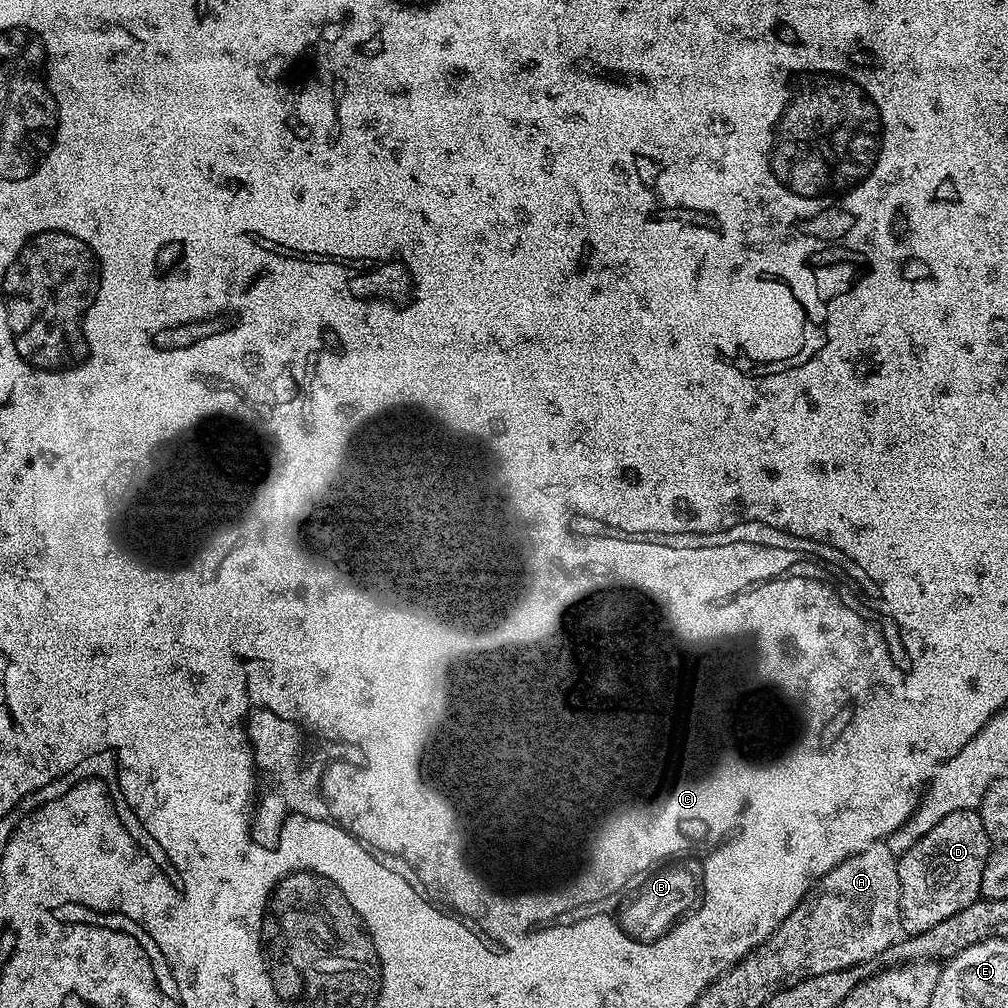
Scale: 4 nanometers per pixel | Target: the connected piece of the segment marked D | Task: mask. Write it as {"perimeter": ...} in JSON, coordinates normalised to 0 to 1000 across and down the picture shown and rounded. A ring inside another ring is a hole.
{"perimeter":[[[957,804],[938,808],[921,824],[903,843],[895,846],[889,854],[891,859],[891,875],[893,876],[893,924],[902,929],[910,929],[923,919],[931,919],[931,915],[938,915],[950,907],[950,903],[958,903],[958,899],[973,892],[974,863],[978,859],[978,851],[982,844],[982,834],[974,819],[971,805]]]}

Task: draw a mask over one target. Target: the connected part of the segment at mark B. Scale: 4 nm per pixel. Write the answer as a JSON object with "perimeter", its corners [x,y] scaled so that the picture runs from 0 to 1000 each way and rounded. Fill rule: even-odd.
{"perimeter":[[[667,845],[667,849],[655,849],[655,853],[647,853],[643,861],[627,865],[621,876],[607,879],[607,885],[587,887],[587,893],[583,893],[583,901],[587,901],[587,905],[571,913],[595,913],[595,909],[599,909],[599,913],[603,913],[615,929],[627,929],[629,926],[629,932],[638,937],[644,936],[644,933],[654,935],[664,924],[666,913],[687,913],[687,909],[694,909],[692,901],[698,901],[698,893],[702,893],[700,870],[702,849]],[[591,897],[595,897],[595,901],[591,901]],[[643,925],[647,926],[643,929]]]}

